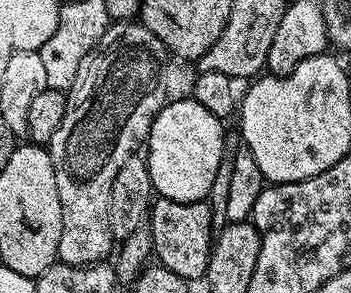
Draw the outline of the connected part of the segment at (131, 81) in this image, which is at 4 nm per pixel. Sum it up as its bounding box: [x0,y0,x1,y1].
[46,21,170,267]

